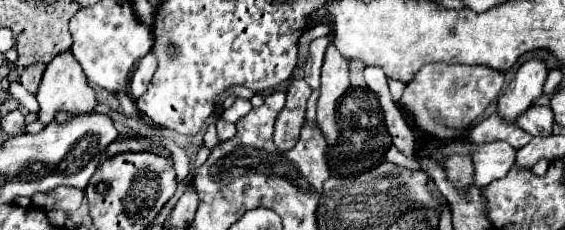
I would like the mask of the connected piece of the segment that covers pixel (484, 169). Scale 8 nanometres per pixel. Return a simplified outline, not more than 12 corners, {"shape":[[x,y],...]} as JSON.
{"shape":[[467,137],[435,149],[429,159],[471,153],[473,185],[507,175],[515,153],[505,141],[471,143]]}

